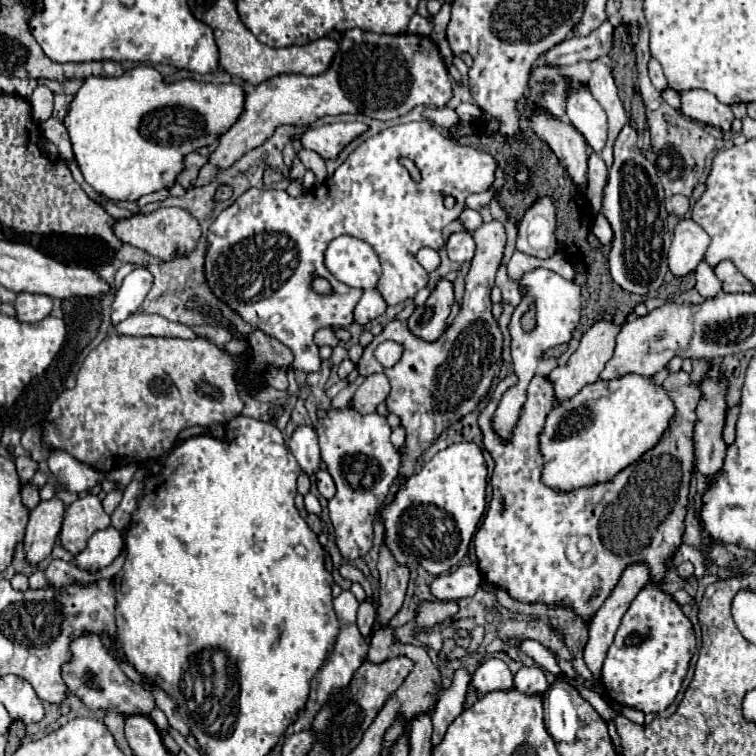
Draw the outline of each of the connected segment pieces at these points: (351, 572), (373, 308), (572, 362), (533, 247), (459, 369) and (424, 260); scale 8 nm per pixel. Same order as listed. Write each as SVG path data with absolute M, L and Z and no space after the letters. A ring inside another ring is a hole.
M342 564L342 566L340 566L340 576L342 576L342 578L346 578L346 580L350 580L350 582L358 582L358 584L366 590L366 594L368 594L368 596L372 596L370 582L366 580L366 576L364 576L358 568L354 568L354 566L350 566L350 564Z
M368 288L368 292L362 292L362 298L354 310L354 318L358 324L368 324L370 320L378 318L386 312L386 302L378 288Z
M600 320L596 322L580 340L580 346L578 350L570 356L568 364L566 366L558 366L550 372L548 380L554 384L554 390L556 390L556 398L558 400L566 400L566 398L572 398L574 394L578 394L586 384L592 384L600 378L600 372L604 370L606 362L612 358L612 352L614 352L614 346L616 346L616 336L620 332L620 324L614 324L610 320Z
M538 198L524 214L518 224L518 242L516 248L524 254L536 258L550 258L556 252L554 236L554 204L552 198Z
M492 220L488 224L482 224L478 230L474 230L472 238L476 242L476 254L472 258L472 266L466 276L464 302L462 302L460 314L446 328L444 336L436 340L436 344L424 344L424 340L416 340L416 336L408 332L408 326L404 320L396 320L386 324L382 334L374 336L374 340L364 348L364 354L356 364L362 376L384 372L390 378L392 392L386 398L386 406L390 412L400 416L402 426L406 428L406 444L400 450L402 474L406 478L412 476L418 458L440 436L440 432L448 428L454 420L464 418L476 408L476 404L484 398L484 394L488 392L492 380L498 376L502 366L502 358L500 358L502 334L496 324L496 318L492 316L490 290L504 256L506 230L502 222ZM384 340L394 340L404 346L404 354L400 362L392 368L380 366L380 362L374 358L376 346ZM422 430L426 430L428 434L422 436Z
M420 248L420 252L416 254L416 258L418 258L418 262L422 264L422 268L426 272L434 272L440 266L440 256L432 248Z

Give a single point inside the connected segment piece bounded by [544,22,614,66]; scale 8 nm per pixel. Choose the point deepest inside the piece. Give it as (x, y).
(576, 49)

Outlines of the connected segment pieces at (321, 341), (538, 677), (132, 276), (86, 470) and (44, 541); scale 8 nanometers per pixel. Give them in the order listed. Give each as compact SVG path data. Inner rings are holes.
M320 328L318 332L316 332L316 336L314 336L314 342L318 344L318 346L324 346L324 344L328 344L328 346L338 346L338 338L336 338L336 334L334 334L334 330L332 328Z
M522 666L514 674L514 688L524 694L546 694L548 680L540 666Z
M136 268L124 278L112 302L110 330L114 330L122 320L126 320L130 314L134 314L140 308L150 286L152 286L152 274L144 268Z
M52 450L48 458L48 466L50 466L50 472L58 476L58 480L66 486L66 490L78 492L78 494L106 480L106 472L94 470L92 466L76 460L64 450Z
M60 498L40 500L40 504L34 510L30 510L24 548L26 548L26 558L32 564L38 564L52 552L54 542L62 528L64 514L66 506Z

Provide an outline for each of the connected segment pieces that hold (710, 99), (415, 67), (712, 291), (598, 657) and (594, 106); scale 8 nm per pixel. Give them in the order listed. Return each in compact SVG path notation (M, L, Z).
M688 90L688 92L682 92L680 98L682 98L680 112L686 118L720 128L722 132L730 132L730 124L734 120L732 108L718 102L716 96L704 90Z
M360 28L346 30L332 64L318 76L280 74L264 80L246 94L240 120L218 140L210 162L200 170L194 186L208 184L218 168L230 168L242 154L262 146L278 126L308 126L324 116L364 114L376 120L396 120L414 106L444 108L452 98L448 68L430 36L376 34Z
M700 262L696 268L696 290L702 298L716 298L722 292L718 276L706 262Z
M644 562L630 564L630 566L624 570L624 574L622 574L620 582L616 584L616 588L612 590L612 594L606 598L606 602L604 602L604 604L598 608L598 612L594 614L594 618L592 618L592 622L590 622L590 638L588 638L588 644L586 644L586 648L584 648L584 660L586 660L588 668L592 670L592 674L594 674L596 678L600 678L600 668L602 668L604 656L606 656L606 652L608 652L612 640L614 640L614 632L616 632L616 628L620 626L622 616L626 614L626 610L628 610L628 606L632 604L632 600L636 598L636 594L638 594L642 588L646 588L648 582L650 582L650 568L648 568Z
M570 84L570 94L566 100L566 116L570 124L584 136L586 144L594 148L598 154L606 144L608 124L606 124L606 112L602 106L592 98L590 90L582 84Z

